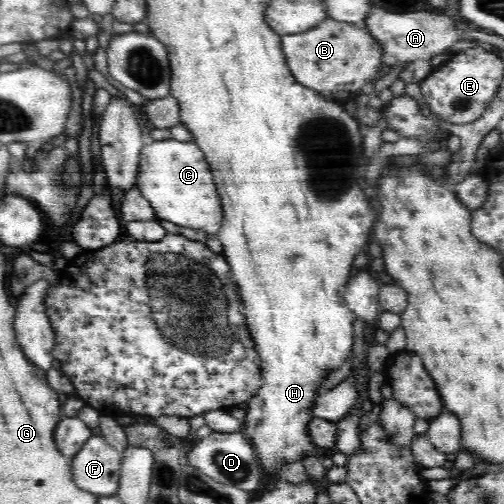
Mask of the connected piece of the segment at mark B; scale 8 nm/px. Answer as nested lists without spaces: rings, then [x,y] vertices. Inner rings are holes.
[[[328,17],[311,29],[282,35],[281,45],[289,69],[296,80],[320,91],[328,100],[344,105],[360,88],[379,78],[384,64],[384,45],[378,42],[366,26]]]

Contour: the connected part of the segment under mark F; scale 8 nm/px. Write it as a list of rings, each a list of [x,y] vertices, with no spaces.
[[[92,436],[71,459],[74,482],[97,496],[113,495],[119,488],[123,454],[103,436]]]

